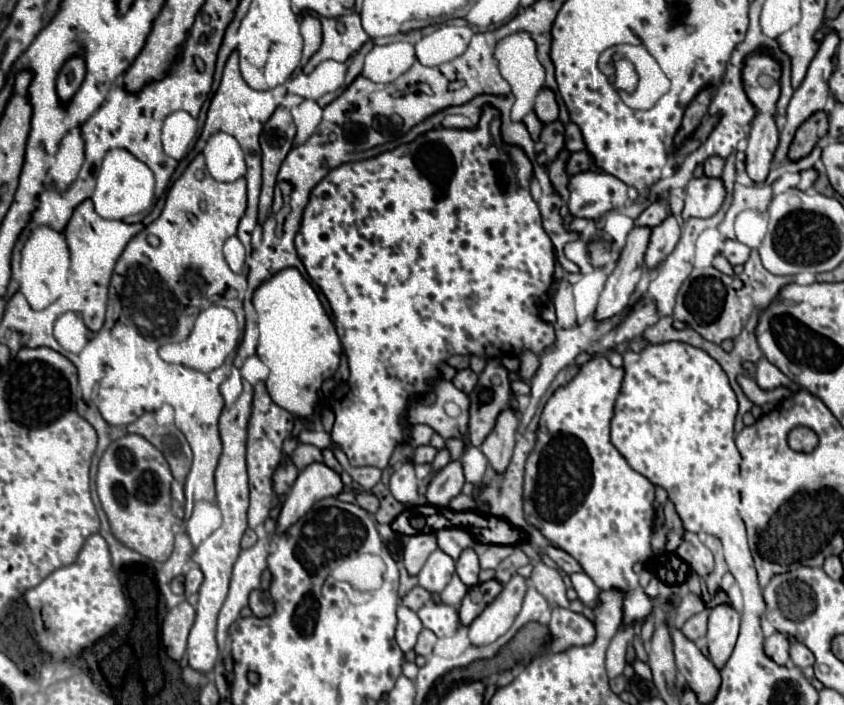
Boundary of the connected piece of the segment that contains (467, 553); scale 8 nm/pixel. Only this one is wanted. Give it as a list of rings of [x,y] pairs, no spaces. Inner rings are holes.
[[[464,549],[462,551],[462,555],[456,561],[456,571],[458,571],[458,575],[460,575],[460,579],[466,587],[476,587],[478,585],[480,567],[478,567],[478,555],[476,555],[474,549]]]

